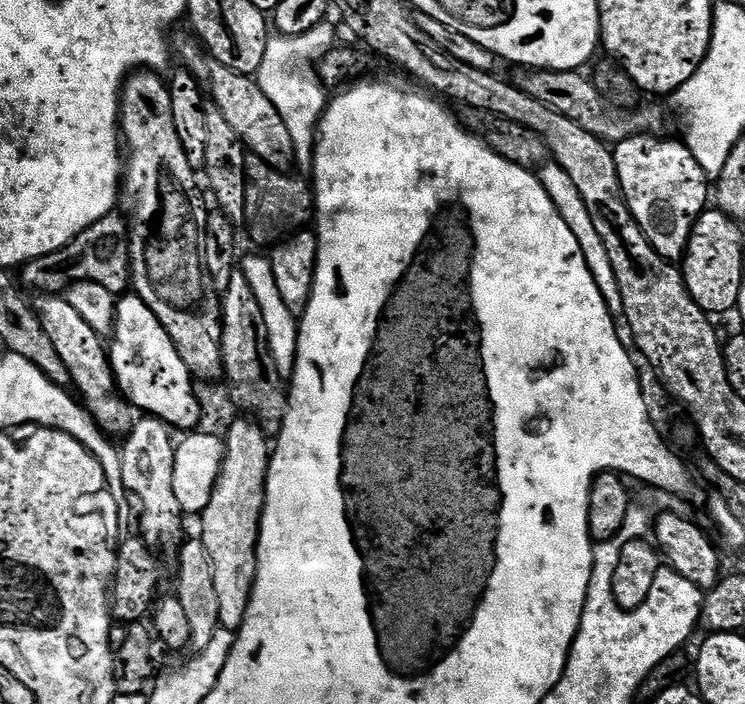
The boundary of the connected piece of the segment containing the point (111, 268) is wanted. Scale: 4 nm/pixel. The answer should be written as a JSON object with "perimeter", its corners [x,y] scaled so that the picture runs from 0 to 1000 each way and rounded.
{"perimeter":[[[146,304],[126,315],[110,332],[99,337],[83,355],[64,364],[39,369],[26,382],[26,396],[32,396],[34,411],[44,409],[48,418],[86,418],[97,403],[105,401],[132,401],[142,412],[157,418],[173,413],[177,401],[177,348],[174,345],[174,318],[157,304]]]}

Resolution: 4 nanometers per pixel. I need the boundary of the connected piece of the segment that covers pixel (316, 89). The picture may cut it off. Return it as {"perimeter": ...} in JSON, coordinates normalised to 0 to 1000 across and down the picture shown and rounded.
{"perimeter":[[[428,34],[411,43],[411,48],[399,51],[366,50],[357,65],[352,94],[341,104],[344,118],[354,129],[357,139],[368,145],[368,156],[379,162],[379,173],[384,173],[389,197],[395,200],[396,237],[404,239],[401,243],[408,247],[419,243],[430,170],[435,166],[435,155],[443,146],[442,132],[431,119],[427,107],[430,84],[452,61],[451,45],[443,34]]]}

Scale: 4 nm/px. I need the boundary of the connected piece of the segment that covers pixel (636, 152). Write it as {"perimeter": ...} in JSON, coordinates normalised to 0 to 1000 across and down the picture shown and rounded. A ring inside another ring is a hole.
{"perimeter":[[[868,190],[847,193],[826,206],[824,220],[830,236],[830,259],[835,259],[835,276],[862,332],[867,332],[872,349],[878,349],[878,355],[883,355],[891,369],[913,372],[917,371],[918,357],[923,354],[923,339],[934,313],[952,294],[953,251],[945,246],[942,236],[937,236],[937,230],[932,230],[932,219],[922,205],[911,197],[897,197]]]}

